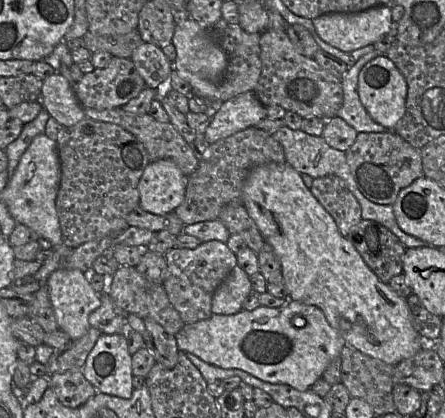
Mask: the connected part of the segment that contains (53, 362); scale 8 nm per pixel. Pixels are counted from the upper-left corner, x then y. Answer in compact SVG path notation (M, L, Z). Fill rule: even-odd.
M90 327L81 338L54 349L46 364L47 375L50 377L53 374L69 370L82 370L87 356L101 335L102 332L99 329Z

